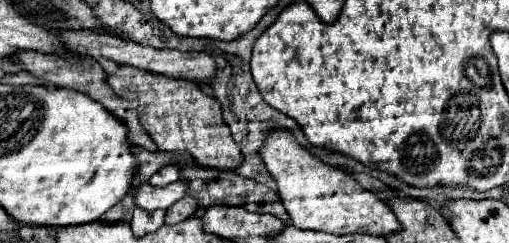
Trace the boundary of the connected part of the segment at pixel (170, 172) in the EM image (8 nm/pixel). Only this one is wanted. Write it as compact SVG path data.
M171 164L171 166L163 166L159 172L155 172L151 176L149 184L153 184L153 186L167 186L167 184L179 180L179 178L181 178L181 168Z

